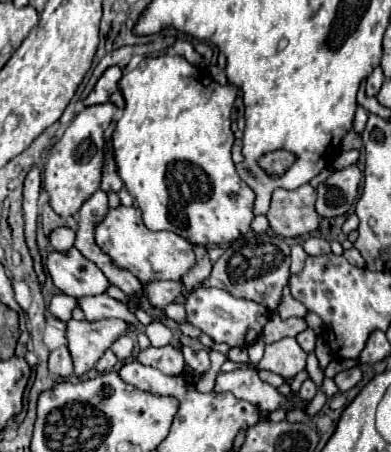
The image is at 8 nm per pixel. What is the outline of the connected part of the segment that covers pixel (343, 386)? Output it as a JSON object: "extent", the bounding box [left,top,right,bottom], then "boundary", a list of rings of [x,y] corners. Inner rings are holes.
{"extent":[333,367,361,391],"boundary":[[[353,367],[353,369],[347,369],[347,371],[341,371],[335,375],[333,379],[339,387],[339,391],[349,391],[351,387],[355,387],[359,381],[361,381],[361,369],[359,367]]]}

